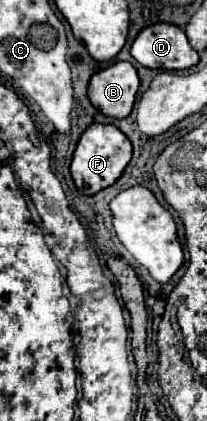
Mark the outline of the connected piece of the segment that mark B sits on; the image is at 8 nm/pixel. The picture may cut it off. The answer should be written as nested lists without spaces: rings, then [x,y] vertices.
[[[112,63],[90,77],[88,99],[108,117],[128,117],[136,101],[140,79],[130,63]]]

